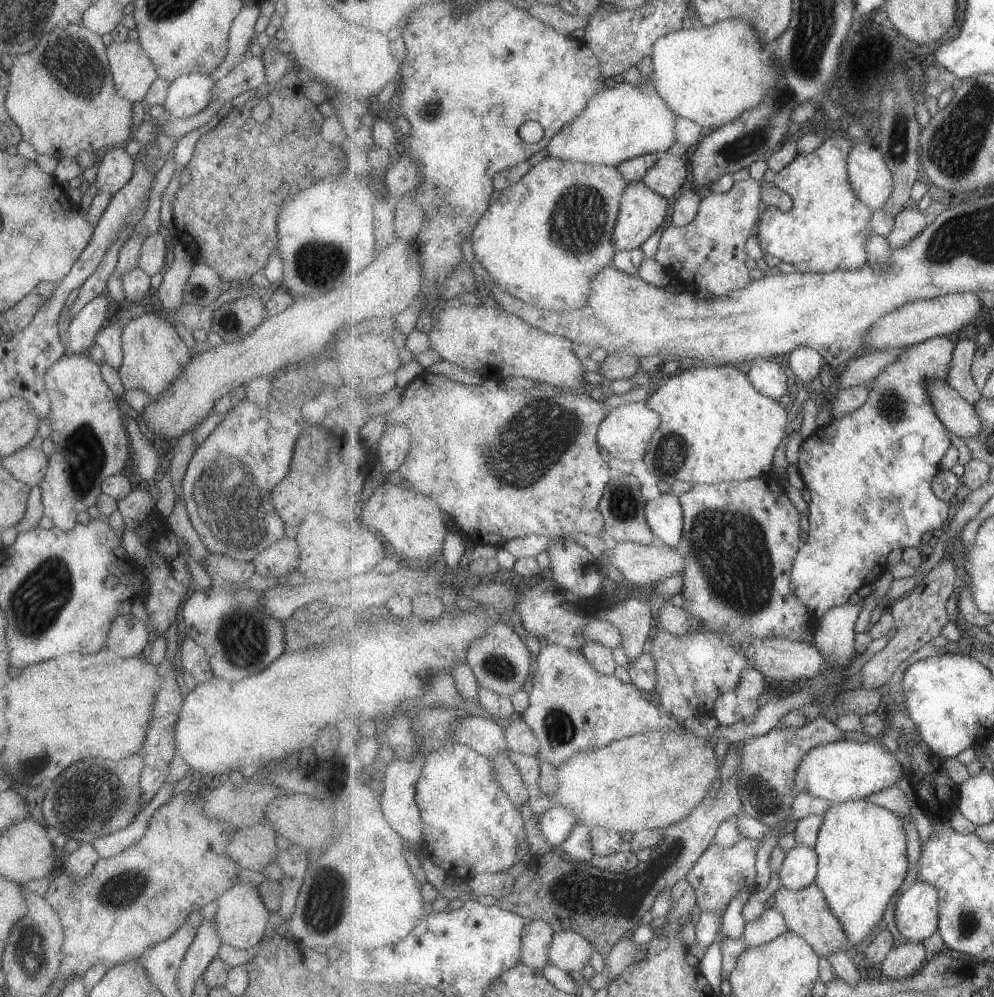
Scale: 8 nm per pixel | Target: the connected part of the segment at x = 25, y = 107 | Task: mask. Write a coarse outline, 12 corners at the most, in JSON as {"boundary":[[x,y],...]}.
{"boundary":[[80,24],[13,55],[4,100],[36,154],[124,146],[131,102]]}

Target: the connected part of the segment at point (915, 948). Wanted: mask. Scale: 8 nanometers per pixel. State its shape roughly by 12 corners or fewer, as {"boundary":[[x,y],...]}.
{"boundary":[[923,942],[899,944],[881,963],[885,978],[907,978],[930,959]]}

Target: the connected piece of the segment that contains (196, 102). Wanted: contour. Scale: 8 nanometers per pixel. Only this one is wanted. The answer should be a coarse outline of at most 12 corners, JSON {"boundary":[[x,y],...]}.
{"boundary":[[210,74],[174,78],[164,112],[188,118],[213,98],[217,80]]}

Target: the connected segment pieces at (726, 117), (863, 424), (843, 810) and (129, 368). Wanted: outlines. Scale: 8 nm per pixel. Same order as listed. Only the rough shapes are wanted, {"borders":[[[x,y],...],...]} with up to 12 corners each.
{"borders":[[[747,18],[661,37],[651,78],[679,117],[718,129],[783,70]],[[956,341],[907,347],[803,442],[791,588],[815,618],[949,520],[931,402]],[[831,803],[816,883],[865,942],[907,878],[903,818]],[[148,308],[121,330],[125,390],[149,400],[189,364],[174,325]]]}

